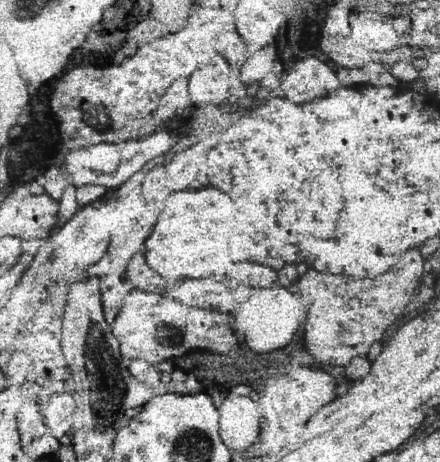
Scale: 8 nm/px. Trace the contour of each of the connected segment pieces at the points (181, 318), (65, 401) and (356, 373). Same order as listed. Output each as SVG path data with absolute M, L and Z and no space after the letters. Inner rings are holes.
M134 288L114 324L114 334L122 344L124 356L132 360L144 360L152 366L158 362L180 358L194 350L212 350L216 354L230 354L238 344L238 334L232 326L232 316L220 312L208 312L206 308L192 308L170 300L168 296L158 296ZM220 328L230 328L228 334L220 334Z
M68 392L52 396L50 402L44 406L46 426L56 440L60 440L64 434L70 432L74 410L76 410L76 406L74 406L72 394L68 394Z
M354 358L348 368L346 368L346 380L350 382L356 382L360 378L364 378L368 372L368 362L364 358Z

